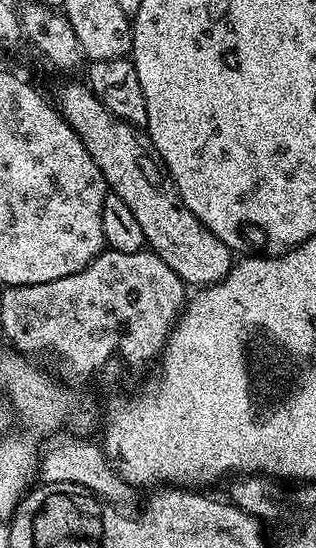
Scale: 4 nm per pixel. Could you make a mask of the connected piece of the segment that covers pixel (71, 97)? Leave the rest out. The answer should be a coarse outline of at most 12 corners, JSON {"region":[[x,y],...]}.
{"region":[[83,82],[57,107],[146,247],[206,286],[231,249],[184,206],[142,127]]}

